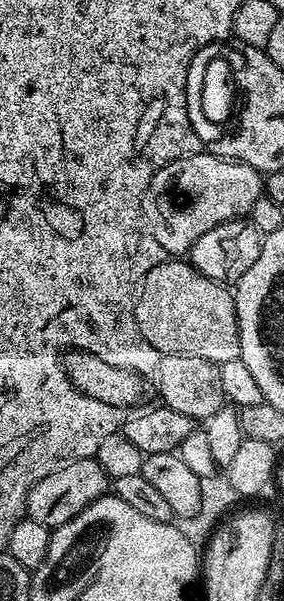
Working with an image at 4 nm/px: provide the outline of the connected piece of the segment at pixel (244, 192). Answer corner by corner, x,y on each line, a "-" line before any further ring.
200,151
189,157
178,157
153,175
143,196
141,217
151,236
161,243
168,255
187,255
205,231
213,231
213,227
226,221
246,218
261,196
264,196
263,177
256,169
240,161
232,161
230,157
214,157
210,151

